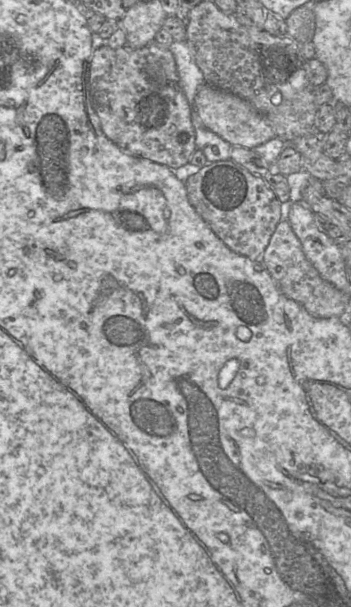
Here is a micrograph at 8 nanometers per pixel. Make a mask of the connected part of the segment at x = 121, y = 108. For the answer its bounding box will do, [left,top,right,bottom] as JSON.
[88,43,196,170]

